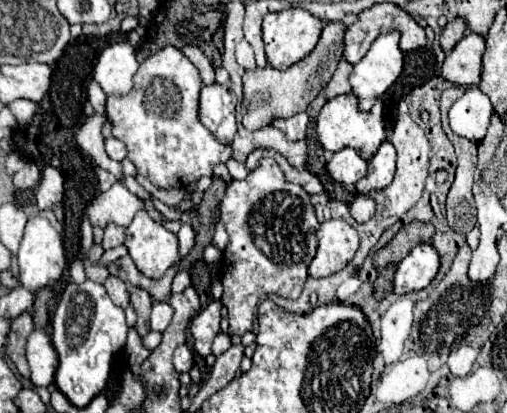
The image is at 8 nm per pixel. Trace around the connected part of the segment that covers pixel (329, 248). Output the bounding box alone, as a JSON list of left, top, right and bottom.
[309,221,359,279]

